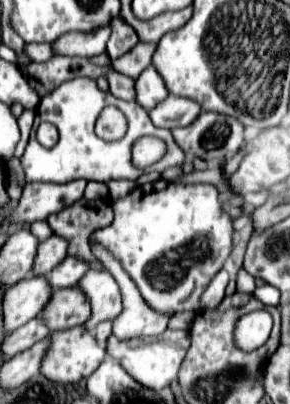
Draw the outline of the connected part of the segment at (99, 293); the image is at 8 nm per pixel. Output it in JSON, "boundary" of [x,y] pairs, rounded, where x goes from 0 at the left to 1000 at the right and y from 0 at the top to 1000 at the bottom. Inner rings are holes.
{"boundary":[[[307,671],[266,700],[266,715],[307,735],[314,785],[293,795],[300,814],[328,814],[348,795],[390,795],[417,775],[417,725],[410,705],[376,671]]]}

